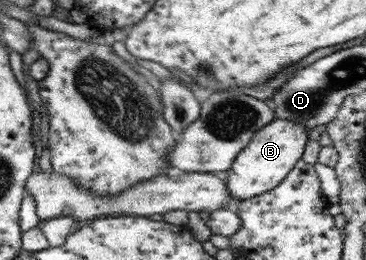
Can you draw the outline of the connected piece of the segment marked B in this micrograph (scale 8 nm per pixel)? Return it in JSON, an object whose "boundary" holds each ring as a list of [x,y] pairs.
{"boundary":[[[275,119],[255,133],[250,143],[238,154],[231,168],[226,171],[225,186],[228,195],[235,199],[234,204],[255,198],[263,194],[270,194],[278,187],[286,175],[302,159],[308,133],[302,125],[290,120]]]}

